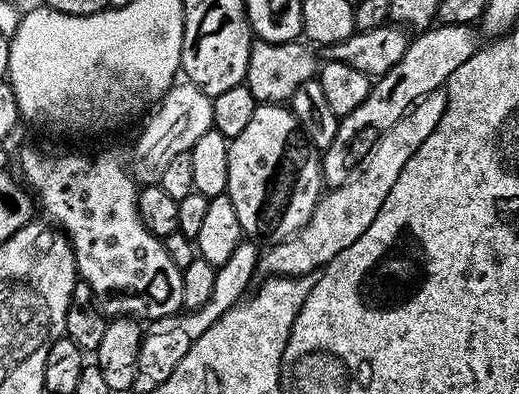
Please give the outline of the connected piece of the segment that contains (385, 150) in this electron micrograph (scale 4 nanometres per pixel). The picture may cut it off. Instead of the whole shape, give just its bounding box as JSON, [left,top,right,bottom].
[261,90,445,277]

